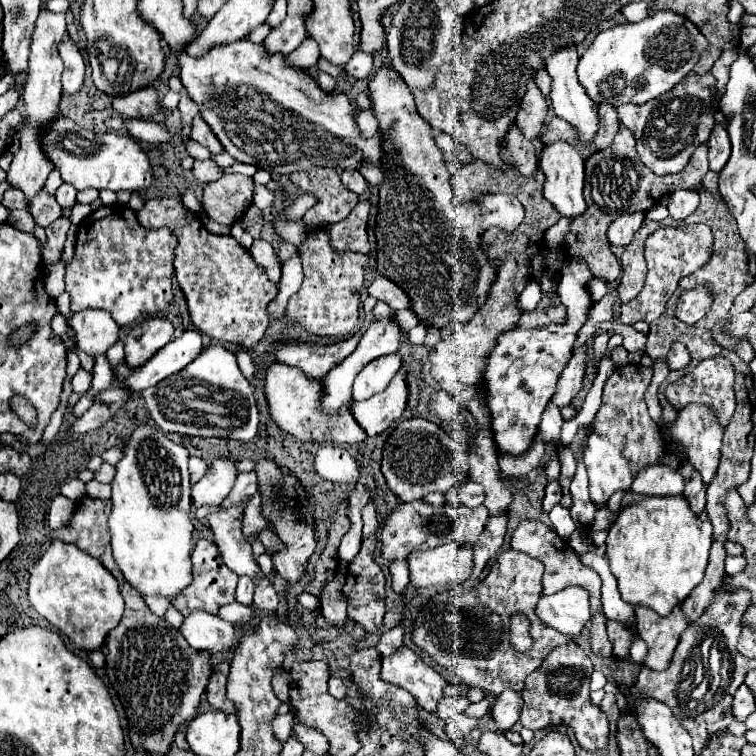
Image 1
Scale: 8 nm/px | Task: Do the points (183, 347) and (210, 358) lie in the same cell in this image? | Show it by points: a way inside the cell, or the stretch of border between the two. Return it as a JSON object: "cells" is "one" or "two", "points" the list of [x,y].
{"cells":"two","points":[[141,392],[143,389],[158,385],[163,379],[178,373],[181,369],[185,369],[189,363],[195,361],[203,352],[206,343]]}

